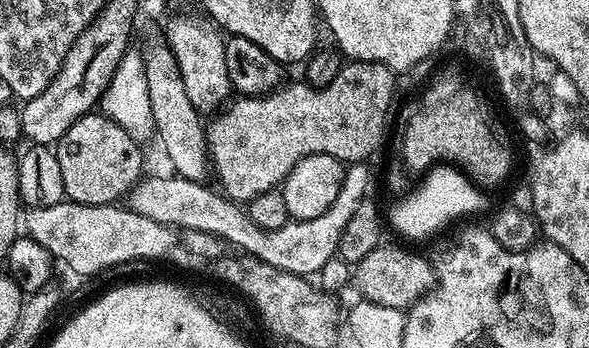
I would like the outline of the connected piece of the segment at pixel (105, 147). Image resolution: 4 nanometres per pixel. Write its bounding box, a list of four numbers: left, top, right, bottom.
[56,113,143,207]

